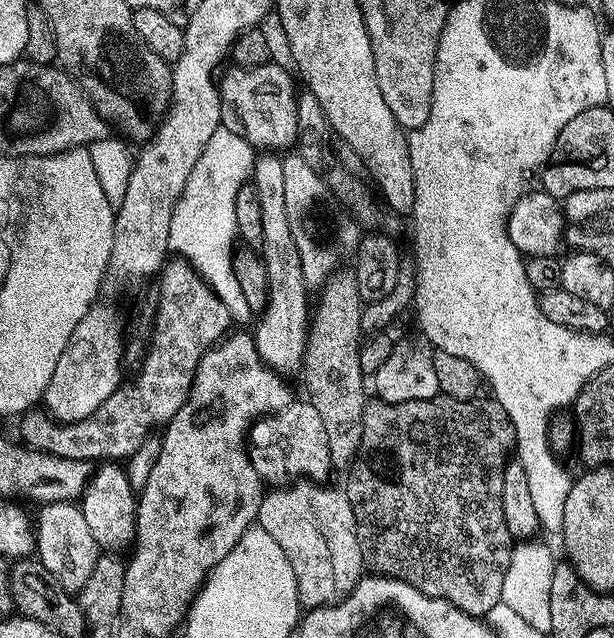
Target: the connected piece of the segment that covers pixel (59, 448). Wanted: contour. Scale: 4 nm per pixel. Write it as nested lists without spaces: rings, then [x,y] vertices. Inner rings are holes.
[[[183,259],[165,261],[158,280],[160,298],[154,301],[152,335],[148,339],[136,382],[118,388],[90,416],[69,425],[53,421],[44,411],[24,413],[19,421],[25,446],[62,459],[116,463],[131,457],[155,425],[163,427],[171,421],[188,398],[196,364],[206,350],[229,332],[233,322],[222,300],[196,273],[190,262]]]

